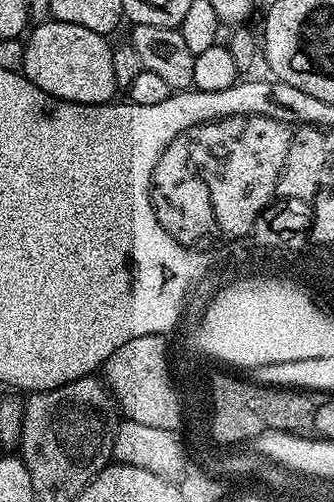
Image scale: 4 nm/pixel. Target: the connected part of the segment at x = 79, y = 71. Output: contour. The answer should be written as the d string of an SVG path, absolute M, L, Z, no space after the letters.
M55 20L33 25L31 30L24 42L22 74L41 95L77 106L99 106L117 97L113 47L108 46L109 39L105 35L90 32L90 28L82 28L78 24Z

